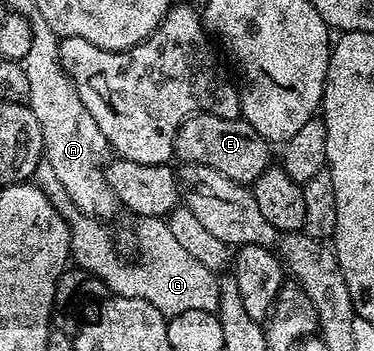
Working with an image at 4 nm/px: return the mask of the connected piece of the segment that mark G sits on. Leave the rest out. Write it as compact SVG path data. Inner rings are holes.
M46 161L39 164L33 176L34 182L49 197L71 229L71 259L76 268L89 271L106 285L111 295L137 297L149 301L165 316L177 313L189 313L189 309L202 311L219 310L219 280L216 272L210 271L201 261L193 258L177 242L173 233L169 233L166 218L139 219L135 227L135 247L139 250L136 263L122 263L115 247L111 244L111 235L100 220L91 215L82 215L75 210L71 198L65 193L61 181L53 173Z

